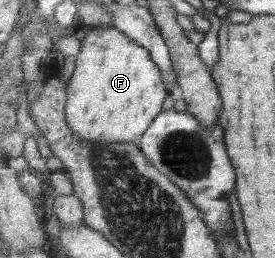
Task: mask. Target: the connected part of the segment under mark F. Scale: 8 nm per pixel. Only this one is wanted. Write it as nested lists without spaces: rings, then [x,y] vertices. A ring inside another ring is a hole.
[[[112,25],[110,26],[100,26],[95,27],[86,35],[83,40],[84,46],[82,47],[82,53],[78,55],[77,58],[77,69],[75,75],[72,77],[68,86],[68,104],[67,104],[67,113],[68,113],[68,123],[70,127],[76,131],[76,135],[80,139],[88,139],[88,141],[96,141],[96,143],[114,143],[114,142],[139,142],[143,136],[150,130],[150,127],[154,124],[154,121],[164,112],[164,102],[169,96],[167,84],[165,83],[165,75],[163,70],[160,68],[160,65],[155,61],[155,58],[152,57],[152,51],[144,45],[140,45],[136,39],[132,39],[128,33],[124,33],[123,30],[120,30]]]

